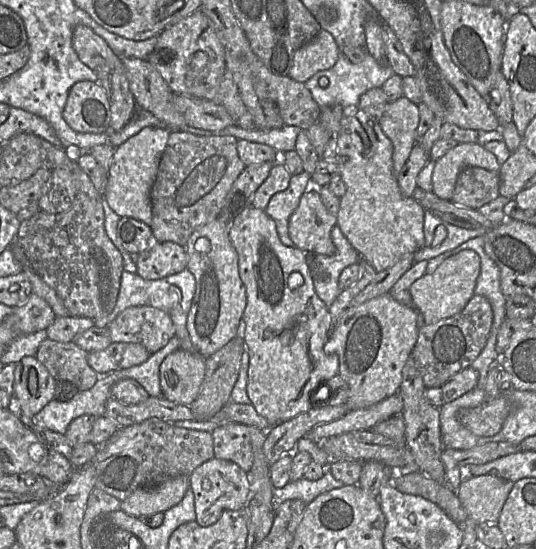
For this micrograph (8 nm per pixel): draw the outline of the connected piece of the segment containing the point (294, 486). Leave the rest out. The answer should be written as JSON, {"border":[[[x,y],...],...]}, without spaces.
{"border":[[[325,469],[324,475],[319,480],[310,481],[303,477],[297,481],[290,481],[283,488],[274,488],[274,504],[297,499],[308,505],[320,494],[342,486],[344,484]]]}

